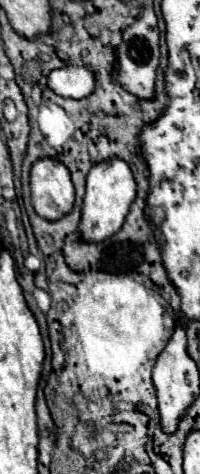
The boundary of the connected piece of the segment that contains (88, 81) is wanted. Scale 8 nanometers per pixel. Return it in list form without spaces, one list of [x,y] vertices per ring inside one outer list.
[[[63,66],[47,76],[47,86],[63,98],[85,98],[93,92],[95,76],[85,66]]]

